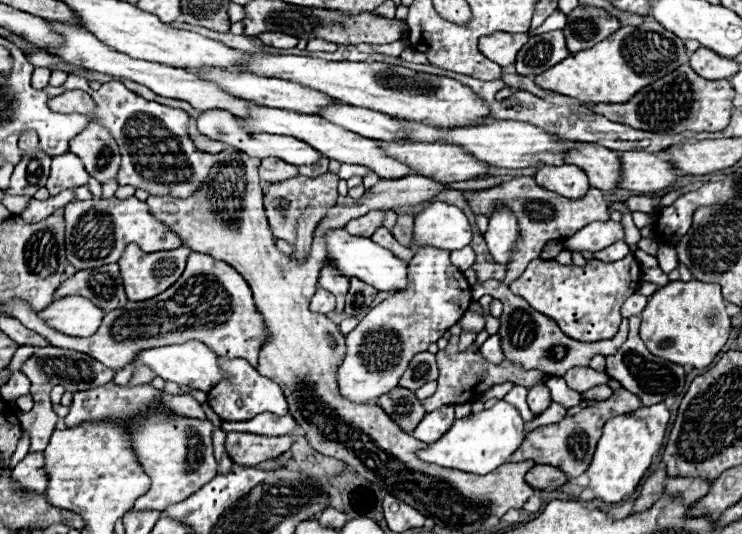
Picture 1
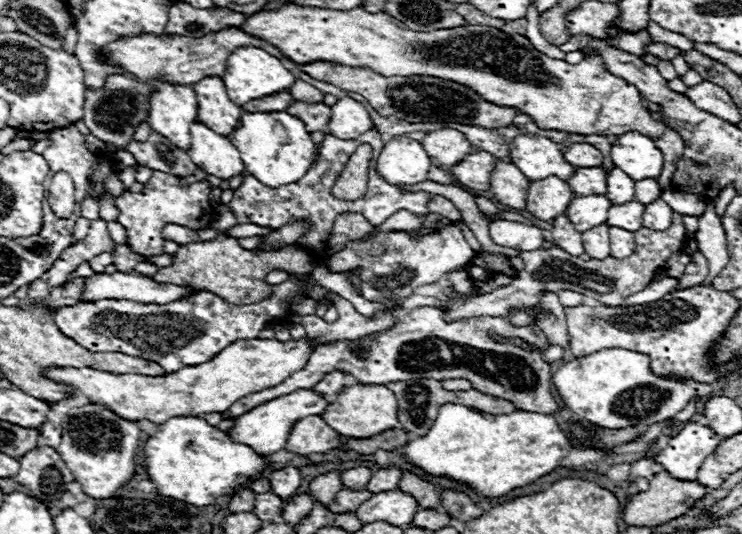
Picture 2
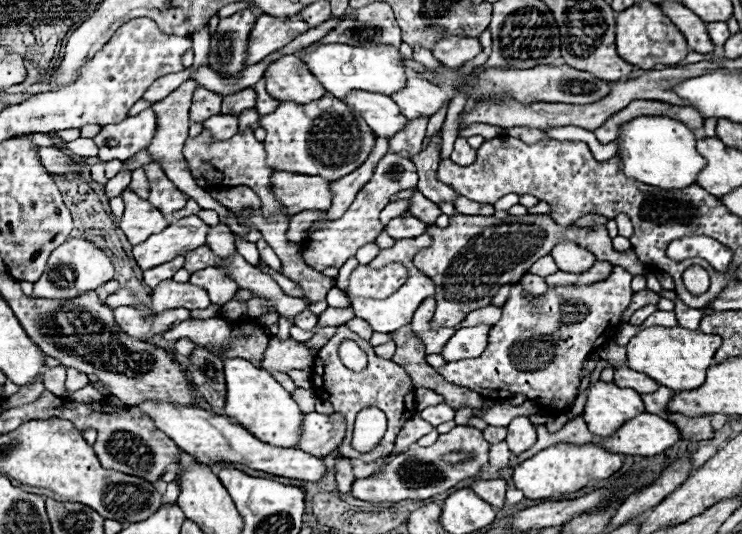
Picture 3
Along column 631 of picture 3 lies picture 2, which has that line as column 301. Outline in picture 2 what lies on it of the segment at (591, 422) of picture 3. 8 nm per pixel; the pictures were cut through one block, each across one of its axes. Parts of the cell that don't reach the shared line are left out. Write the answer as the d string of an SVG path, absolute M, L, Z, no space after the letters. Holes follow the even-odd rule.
M296 390L288 396L280 396L276 400L260 404L256 408L252 408L250 412L242 414L236 420L236 426L230 430L230 436L242 444L248 444L258 454L270 456L286 446L294 422L298 422L304 416L314 416L314 414L322 416L324 410L328 408L328 404L330 404L330 400L326 400L322 394L316 394L314 390Z

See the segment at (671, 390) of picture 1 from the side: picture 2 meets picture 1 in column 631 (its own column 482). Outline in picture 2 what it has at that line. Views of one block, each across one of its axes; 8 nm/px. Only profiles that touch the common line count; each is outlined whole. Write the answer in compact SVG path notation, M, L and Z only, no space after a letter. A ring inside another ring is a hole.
M420 306L406 314L390 330L362 336L354 340L354 344L360 346L364 358L356 358L352 354L352 340L322 344L310 354L308 366L304 366L296 374L290 374L280 386L272 386L272 390L260 390L260 394L248 394L240 398L240 402L236 402L236 406L228 410L228 418L238 418L256 406L278 396L286 396L294 390L314 388L332 370L344 370L346 374L356 376L364 384L388 384L410 378L464 378L470 380L476 390L484 390L486 394L492 394L496 398L508 398L512 404L520 406L520 410L542 414L552 414L558 410L558 404L552 396L550 364L540 358L540 354L550 344L546 342L546 336L538 326L516 328L500 318L470 318L468 322L446 322L442 310ZM488 330L494 330L496 334L524 338L530 344L536 344L538 350L526 352L510 344L498 344L488 336Z

